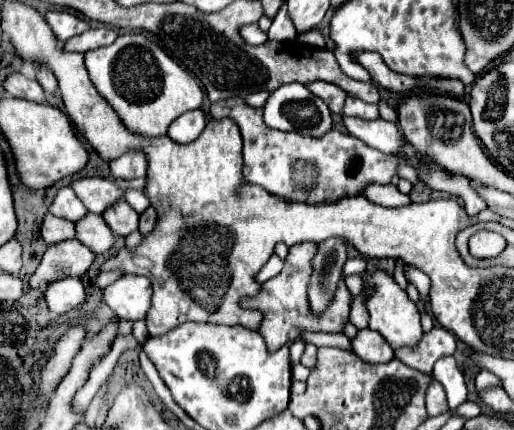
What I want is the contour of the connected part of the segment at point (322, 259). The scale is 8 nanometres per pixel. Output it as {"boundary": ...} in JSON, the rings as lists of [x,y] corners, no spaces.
{"boundary":[[[328,238],[320,242],[314,258],[314,274],[310,280],[310,306],[314,312],[322,312],[332,300],[336,284],[340,280],[342,266],[346,262],[346,242],[342,238]]]}

